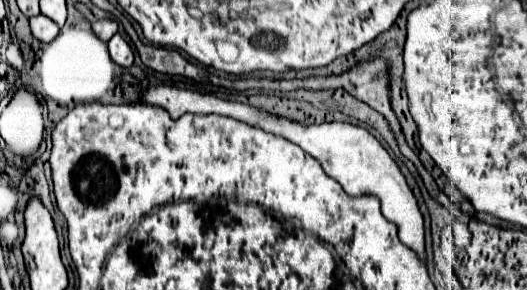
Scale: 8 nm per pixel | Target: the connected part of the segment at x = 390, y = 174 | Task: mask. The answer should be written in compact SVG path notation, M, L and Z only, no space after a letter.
M148 87L142 95L142 101L150 105L160 105L164 107L172 117L180 117L182 113L218 113L218 115L228 115L234 119L240 119L248 125L258 125L264 131L270 131L274 135L280 135L296 145L300 145L306 153L310 153L314 159L320 161L324 173L338 181L348 195L358 197L358 195L374 195L380 199L382 205L382 215L398 227L398 237L404 245L408 245L420 261L426 261L426 251L424 251L424 223L422 223L422 213L418 209L418 203L400 173L396 161L388 155L388 151L380 145L380 141L366 131L364 127L350 125L350 123L322 123L322 125L296 125L294 121L280 121L278 117L268 117L268 113L260 113L260 109L252 109L250 105L244 103L234 103L234 101L224 101L214 95L202 95L196 91L188 89L176 89L176 87Z

